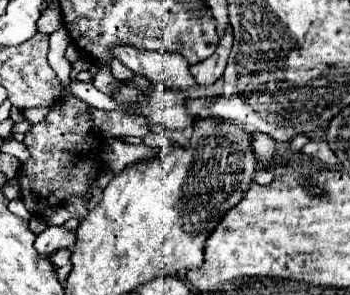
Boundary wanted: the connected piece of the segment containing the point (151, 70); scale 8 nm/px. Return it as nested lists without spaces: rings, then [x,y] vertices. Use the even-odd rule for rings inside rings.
[[[118,47],[114,49],[114,57],[120,59],[130,71],[144,75],[150,81],[162,83],[172,91],[186,93],[186,59],[180,57],[180,53]]]

